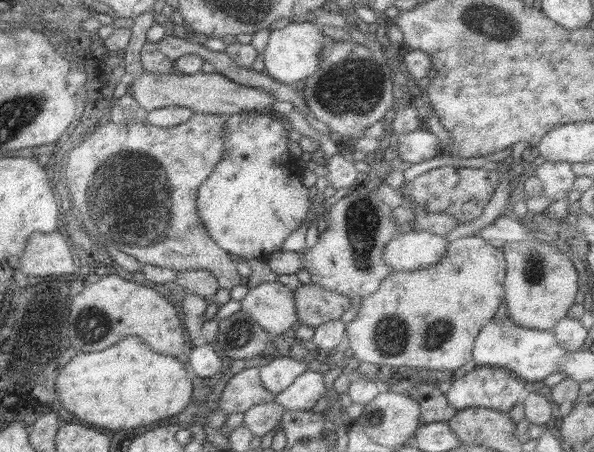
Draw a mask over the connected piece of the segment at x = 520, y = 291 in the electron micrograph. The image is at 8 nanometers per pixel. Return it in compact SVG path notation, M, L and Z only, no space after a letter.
M535 235L520 242L503 243L500 250L506 261L503 280L505 316L522 328L551 330L575 304L578 288L575 266L553 243L542 241Z

